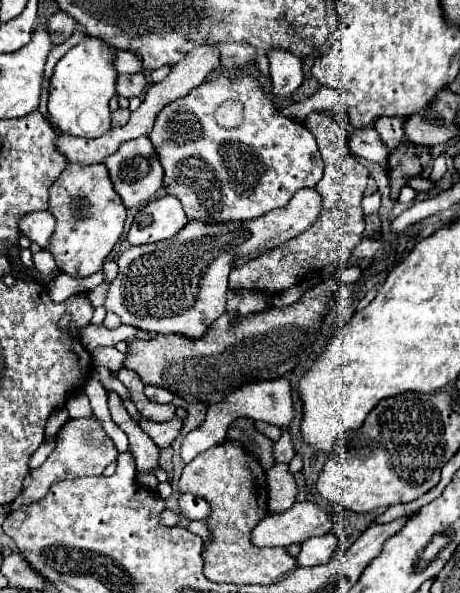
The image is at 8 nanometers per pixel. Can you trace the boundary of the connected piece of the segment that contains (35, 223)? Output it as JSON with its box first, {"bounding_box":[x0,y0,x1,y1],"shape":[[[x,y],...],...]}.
{"bounding_box":[19,212,55,250],"shape":[[[29,212],[23,214],[19,220],[19,230],[29,236],[31,242],[37,242],[41,248],[47,250],[51,232],[55,230],[55,218],[51,212]]]}

